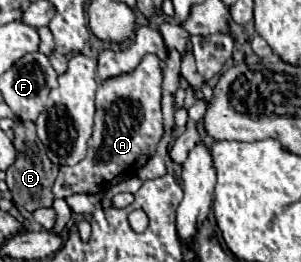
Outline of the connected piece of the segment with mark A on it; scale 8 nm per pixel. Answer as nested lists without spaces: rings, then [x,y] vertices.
[[[145,56],[139,68],[103,82],[95,96],[95,128],[89,140],[87,158],[77,166],[61,166],[53,184],[55,198],[69,198],[73,194],[97,194],[113,188],[125,178],[131,178],[155,152],[163,136],[161,118],[161,80],[163,70],[157,56]]]

